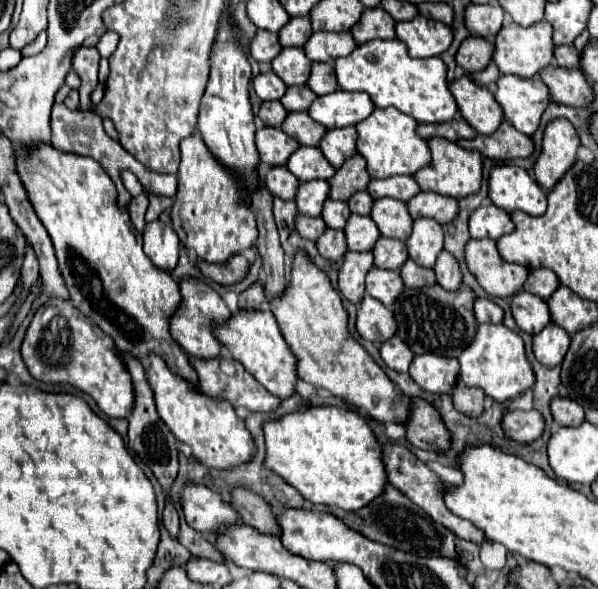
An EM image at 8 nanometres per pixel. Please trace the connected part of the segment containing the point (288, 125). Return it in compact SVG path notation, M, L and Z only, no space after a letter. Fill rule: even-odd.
M288 113L286 123L282 123L282 131L298 139L302 145L318 145L328 129L320 123L314 123L314 119L306 113Z

